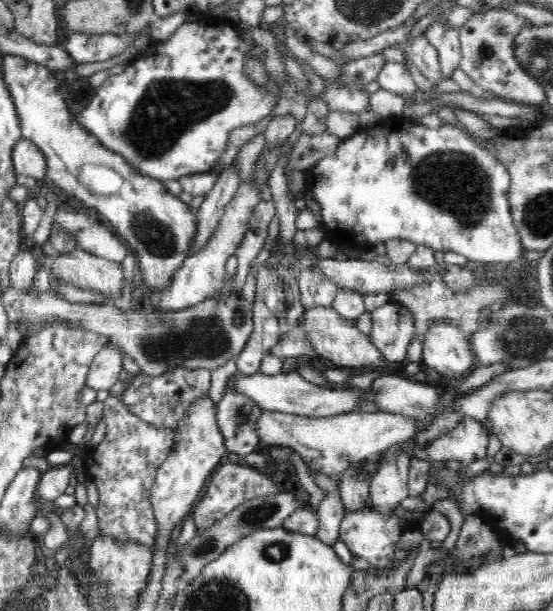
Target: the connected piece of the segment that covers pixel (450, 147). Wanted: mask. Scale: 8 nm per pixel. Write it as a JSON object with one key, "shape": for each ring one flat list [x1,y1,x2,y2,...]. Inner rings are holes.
{"shape":[[405,117,395,119,391,133,387,131,385,125,377,124,377,127,368,126,367,131,357,135,350,135,347,138,339,139,335,151,327,157,323,157,319,163,311,169,313,170,313,183,308,186,313,192,315,201,321,206,321,215,323,221,321,230,323,230,326,239,336,244,339,248,347,247,350,249,366,249,373,247,377,242,383,242,390,239,411,240,417,245,427,245,435,251,445,253,458,253,464,255,471,262,480,262,503,267,510,261,517,261,521,258,526,249,523,247,518,229,514,224,510,203,508,202,507,192,511,183,511,177,507,168,503,166,496,157,493,157,487,148,477,144,467,133,463,132,457,126,444,122,439,128,429,128,425,125,413,123]]}

